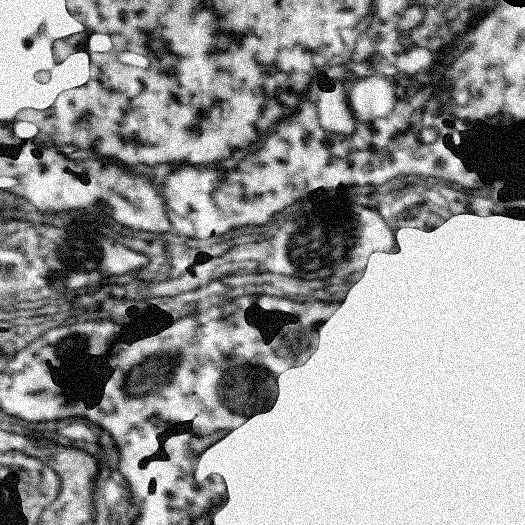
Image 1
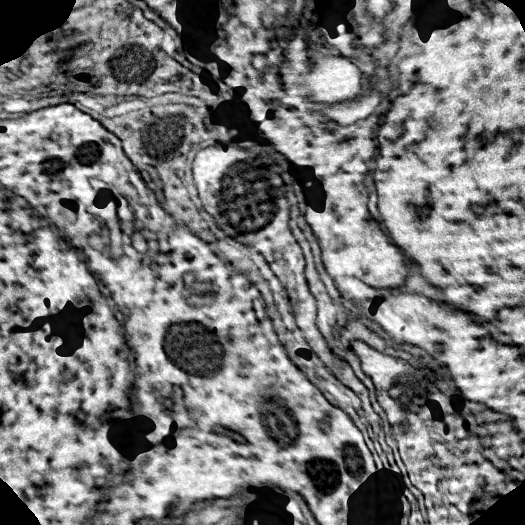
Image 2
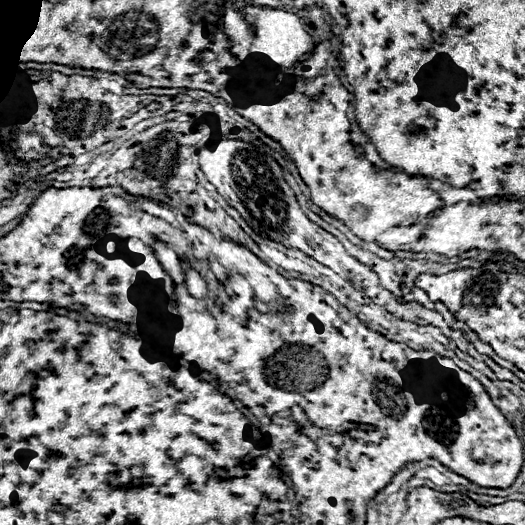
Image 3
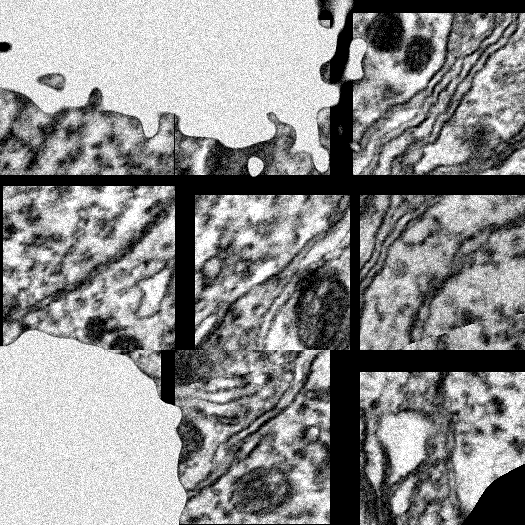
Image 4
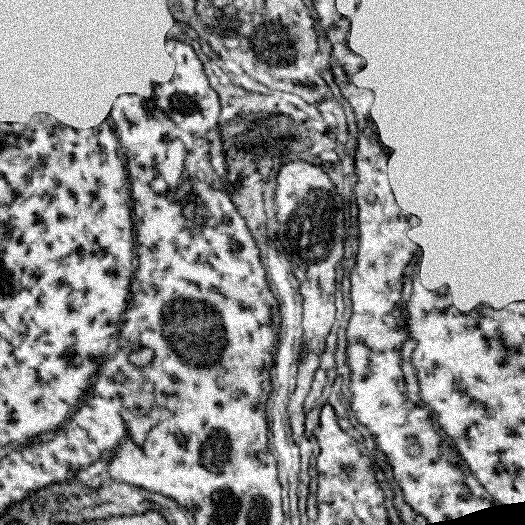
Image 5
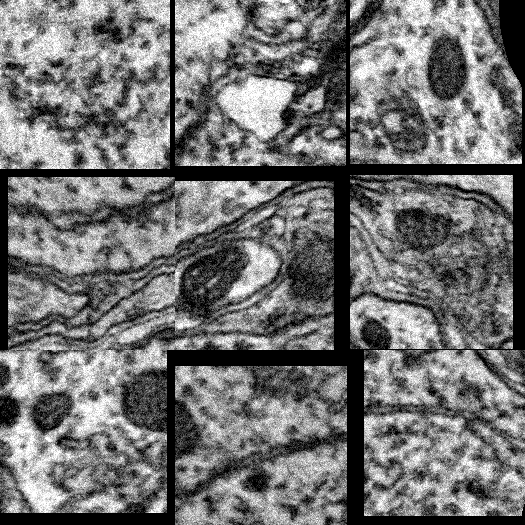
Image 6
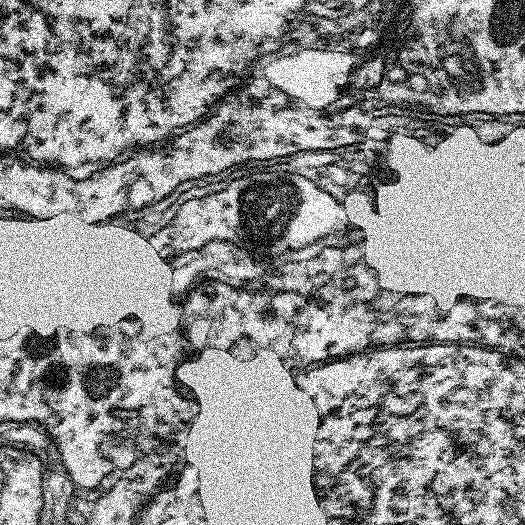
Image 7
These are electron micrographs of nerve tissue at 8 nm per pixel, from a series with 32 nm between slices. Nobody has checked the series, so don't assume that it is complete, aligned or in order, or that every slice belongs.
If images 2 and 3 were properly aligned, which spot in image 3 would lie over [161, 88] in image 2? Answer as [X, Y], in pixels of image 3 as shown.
[129, 121]

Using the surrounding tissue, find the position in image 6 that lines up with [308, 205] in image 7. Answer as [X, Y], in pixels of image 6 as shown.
[250, 265]

